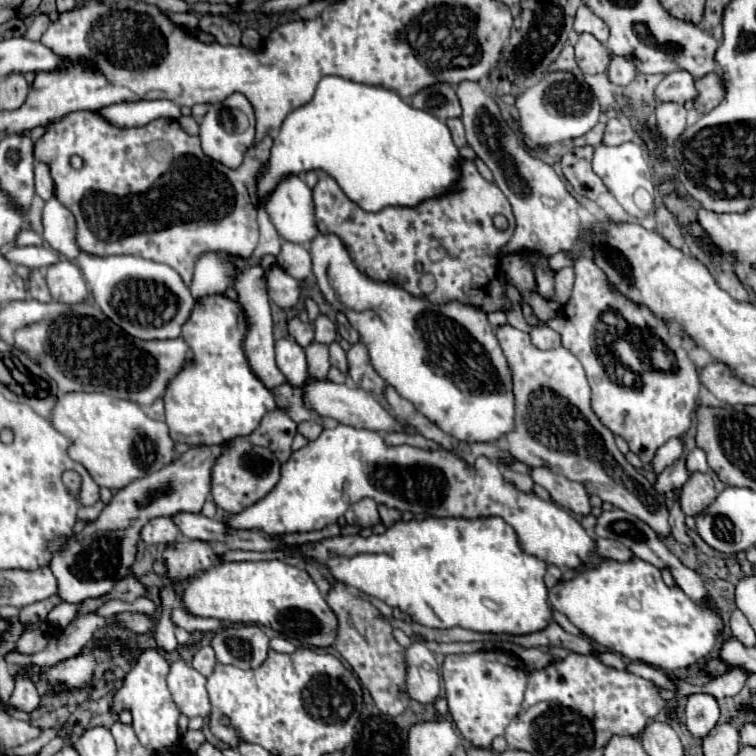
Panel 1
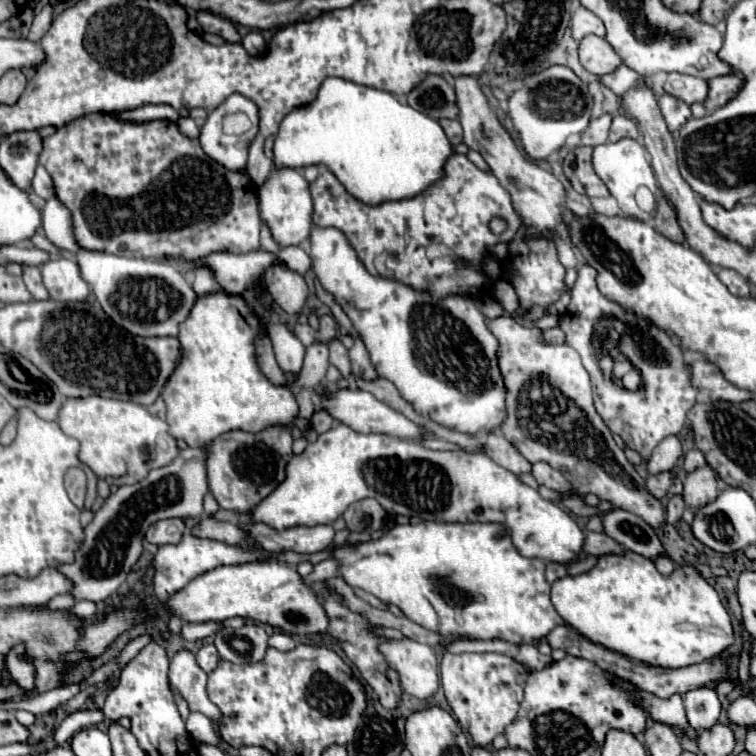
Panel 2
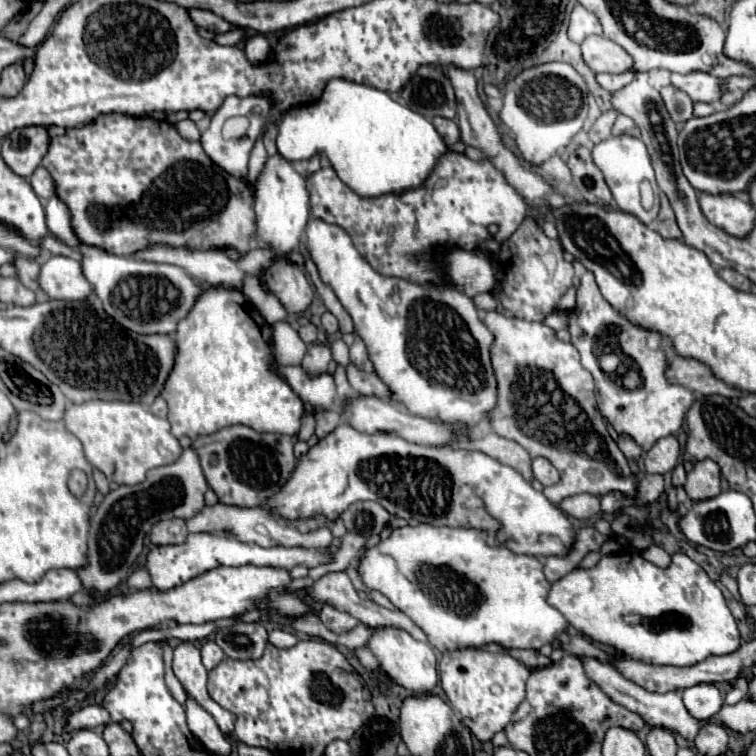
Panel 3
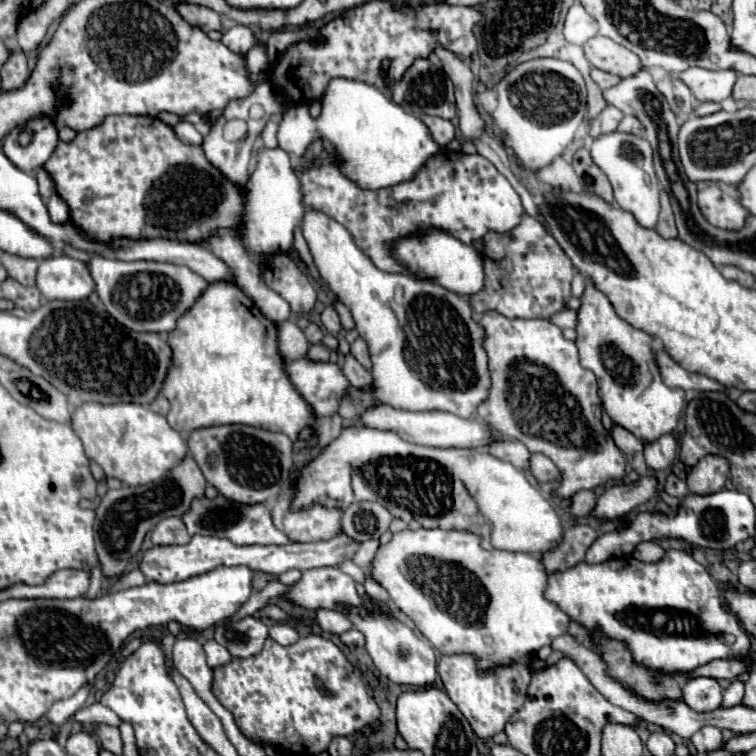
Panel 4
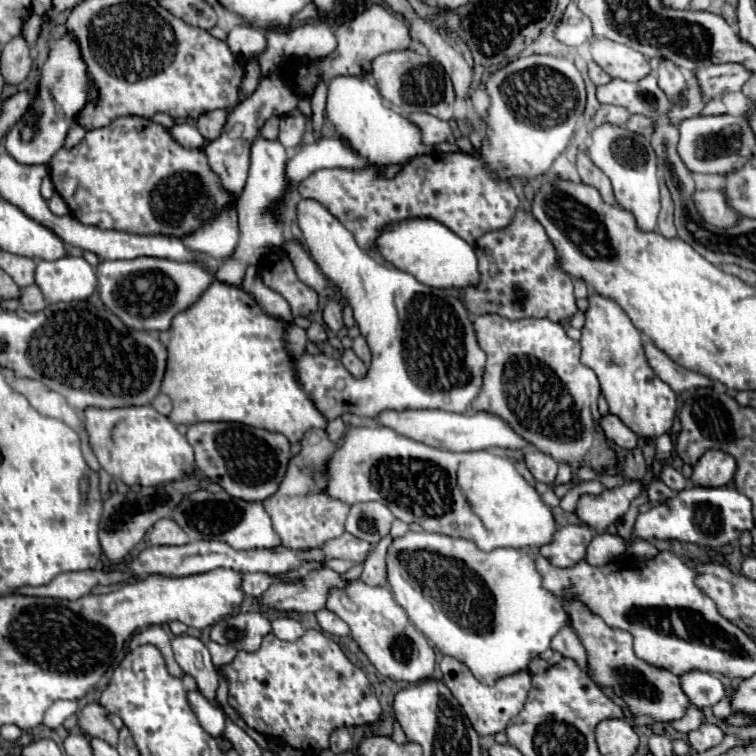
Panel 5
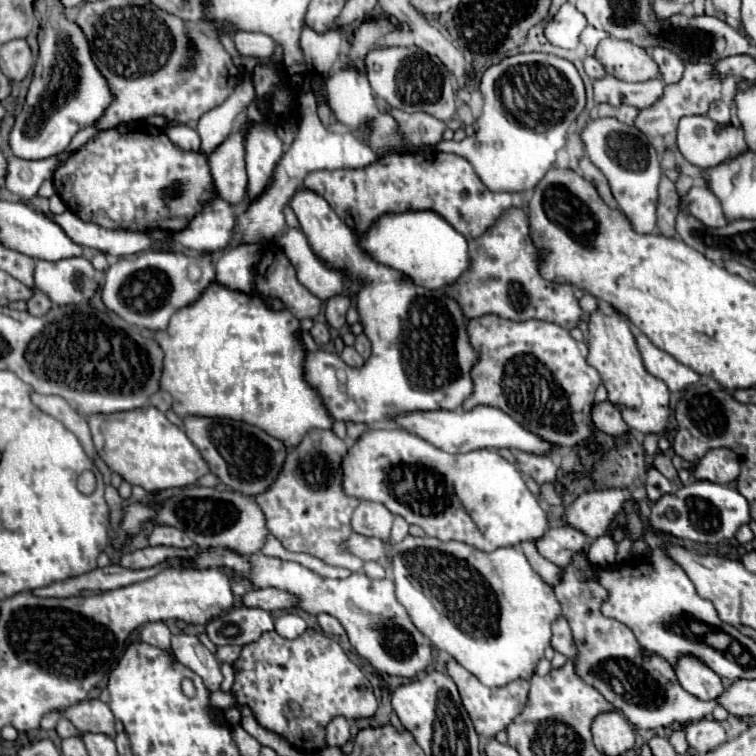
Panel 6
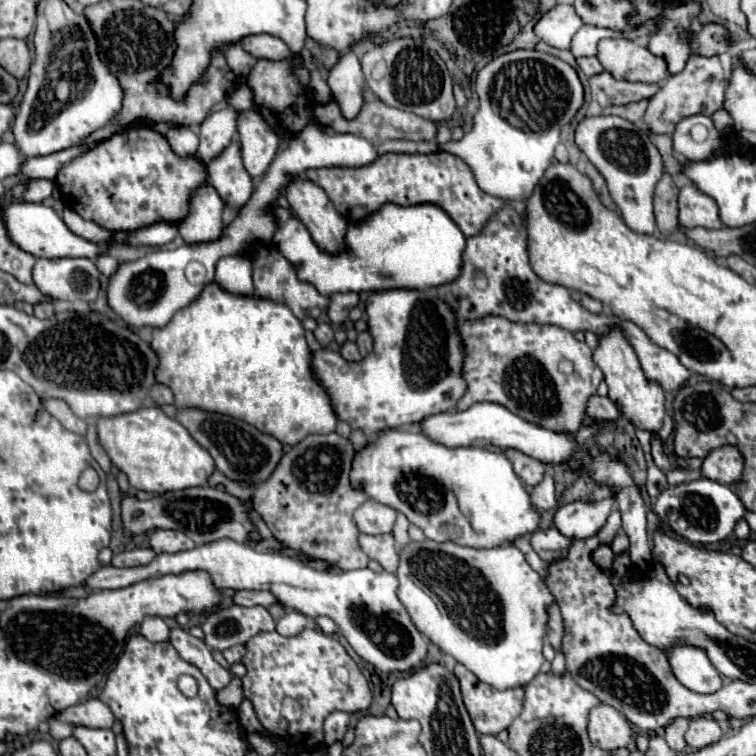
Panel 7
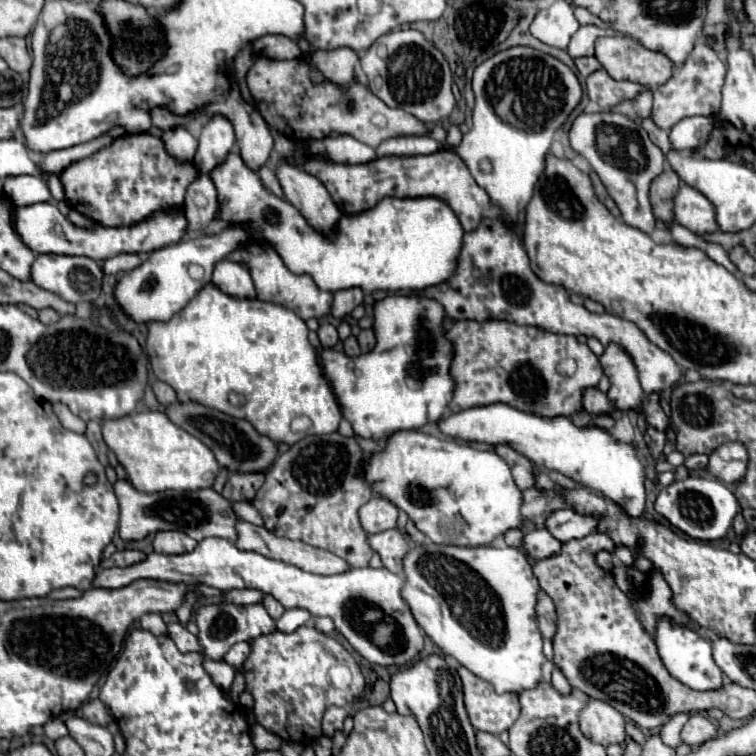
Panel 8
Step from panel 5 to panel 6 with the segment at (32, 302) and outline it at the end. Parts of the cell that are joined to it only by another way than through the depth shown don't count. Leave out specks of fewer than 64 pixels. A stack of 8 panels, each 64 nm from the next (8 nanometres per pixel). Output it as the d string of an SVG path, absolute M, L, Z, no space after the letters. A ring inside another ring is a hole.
M36 290L34 298L28 300L28 312L34 316L44 316L50 310L50 306L52 306L50 298L46 294L42 294L40 290Z

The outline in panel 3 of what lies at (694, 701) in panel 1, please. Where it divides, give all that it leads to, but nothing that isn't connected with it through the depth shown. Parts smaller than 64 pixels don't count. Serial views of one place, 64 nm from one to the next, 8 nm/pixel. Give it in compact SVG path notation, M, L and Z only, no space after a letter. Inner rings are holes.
M702 682L702 684L694 684L690 688L684 688L682 698L684 698L688 712L700 720L714 716L722 706L722 696L720 696L720 690L716 688L716 684Z

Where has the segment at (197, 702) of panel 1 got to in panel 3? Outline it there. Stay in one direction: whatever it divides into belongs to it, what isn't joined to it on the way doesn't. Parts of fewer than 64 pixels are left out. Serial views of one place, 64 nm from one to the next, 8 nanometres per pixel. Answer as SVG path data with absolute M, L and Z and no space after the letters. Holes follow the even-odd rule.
M180 642L174 650L174 674L176 678L182 682L182 686L186 688L186 692L196 698L218 722L220 730L230 736L232 726L230 726L230 718L232 714L228 710L224 710L220 704L216 704L210 696L208 696L207 682L208 671L202 664L200 658L200 650L196 644L192 642Z

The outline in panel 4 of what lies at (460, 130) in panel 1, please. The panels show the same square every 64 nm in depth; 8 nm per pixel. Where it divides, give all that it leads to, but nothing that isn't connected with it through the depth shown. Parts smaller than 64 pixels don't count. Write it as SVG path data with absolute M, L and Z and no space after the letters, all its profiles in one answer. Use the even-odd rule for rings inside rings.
M420 116L420 120L428 126L430 136L436 144L446 146L450 140L454 140L454 126L450 120L442 120L436 116Z

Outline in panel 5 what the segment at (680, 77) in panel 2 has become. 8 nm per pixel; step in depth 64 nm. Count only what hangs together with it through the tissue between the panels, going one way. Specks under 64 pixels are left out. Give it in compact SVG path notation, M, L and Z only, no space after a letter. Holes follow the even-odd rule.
M738 62L712 64L698 70L698 80L702 80L702 88L710 92L710 98L718 96L724 90L730 90L730 92L740 90L750 76L752 72L744 64L738 64Z

